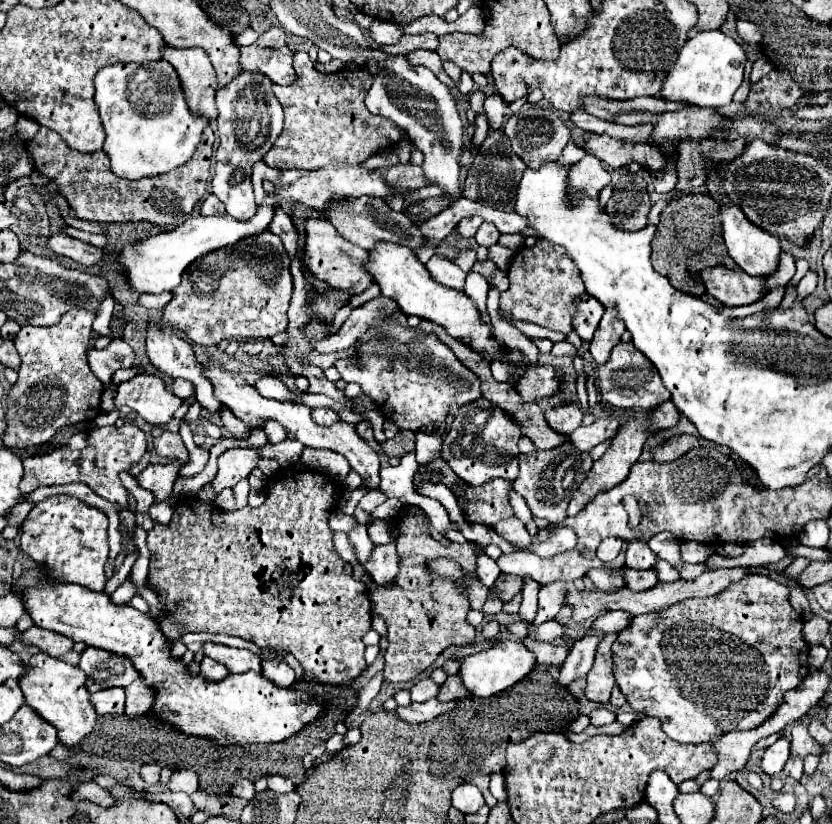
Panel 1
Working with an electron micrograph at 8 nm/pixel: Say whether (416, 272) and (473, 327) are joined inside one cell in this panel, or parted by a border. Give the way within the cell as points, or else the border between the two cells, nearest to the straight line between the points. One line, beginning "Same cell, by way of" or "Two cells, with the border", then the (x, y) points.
Same cell, by way of (442, 306)

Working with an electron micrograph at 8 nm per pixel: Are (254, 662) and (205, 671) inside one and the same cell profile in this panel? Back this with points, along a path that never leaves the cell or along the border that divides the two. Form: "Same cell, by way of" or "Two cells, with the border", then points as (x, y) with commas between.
Two cells, with the border (206, 656), (224, 665), (229, 674)

